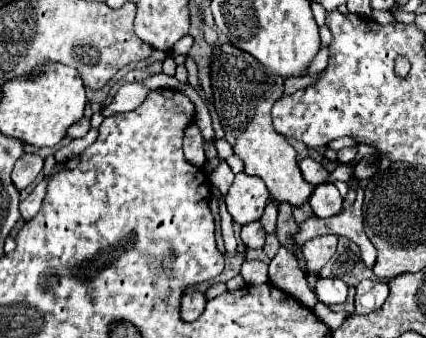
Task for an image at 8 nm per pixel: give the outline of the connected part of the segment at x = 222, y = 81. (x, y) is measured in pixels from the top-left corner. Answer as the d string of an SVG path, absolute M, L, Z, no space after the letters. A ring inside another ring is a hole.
M223 44L215 48L211 80L215 110L225 130L225 140L233 146L233 154L243 160L243 172L249 176L259 176L267 184L269 196L275 204L287 202L295 208L303 206L315 186L303 180L293 146L285 140L285 136L277 134L271 124L271 108L283 94L283 78L265 70L251 54L231 44Z

